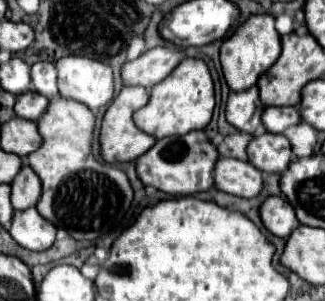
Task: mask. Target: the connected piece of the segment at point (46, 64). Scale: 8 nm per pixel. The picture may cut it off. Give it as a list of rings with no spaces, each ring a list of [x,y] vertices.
[[[40,61],[34,63],[30,69],[30,77],[32,77],[32,87],[34,91],[38,91],[40,95],[54,99],[58,97],[58,75],[56,75],[56,67],[50,61]]]

